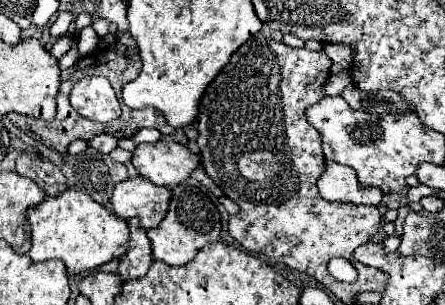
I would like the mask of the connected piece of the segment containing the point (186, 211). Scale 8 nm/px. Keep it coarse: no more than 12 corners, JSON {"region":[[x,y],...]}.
{"region":[[173,188],[169,210],[147,230],[153,258],[189,264],[219,240],[209,194]]}

